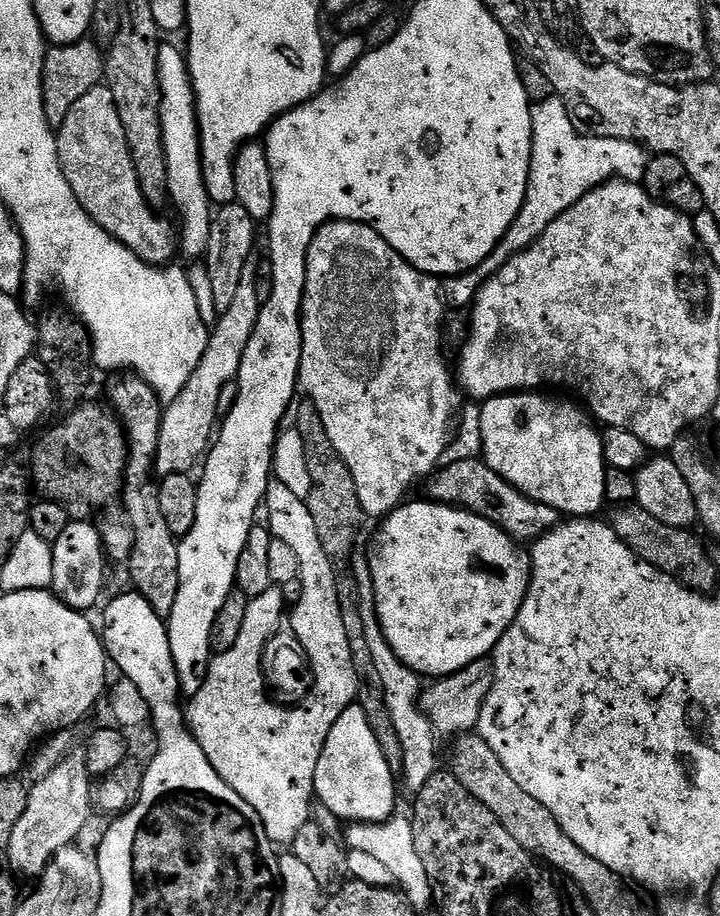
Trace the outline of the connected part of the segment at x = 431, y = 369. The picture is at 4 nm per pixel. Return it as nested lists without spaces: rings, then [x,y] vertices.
[[[331,220],[320,227],[310,242],[308,261],[306,262],[306,290],[304,291],[304,310],[300,313],[302,326],[302,358],[300,359],[299,387],[307,399],[318,406],[318,414],[322,418],[322,426],[326,426],[326,434],[330,434],[330,442],[334,442],[334,450],[346,462],[354,478],[354,490],[358,490],[358,502],[362,506],[365,517],[383,518],[395,508],[400,507],[404,496],[411,490],[412,484],[420,479],[431,477],[437,471],[442,454],[454,435],[454,425],[462,415],[461,389],[457,381],[448,373],[448,364],[444,361],[446,349],[442,343],[442,329],[446,315],[446,301],[442,295],[442,284],[435,276],[419,272],[406,258],[402,258],[374,231],[369,224],[359,224],[353,220]]]

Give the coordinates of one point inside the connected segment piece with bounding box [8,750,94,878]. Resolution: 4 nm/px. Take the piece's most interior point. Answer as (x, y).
(58, 808)

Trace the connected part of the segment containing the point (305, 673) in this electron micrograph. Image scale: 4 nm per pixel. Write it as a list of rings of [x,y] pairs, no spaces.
[[[287,599],[280,604],[276,621],[264,644],[260,644],[256,672],[260,672],[260,696],[264,696],[264,704],[276,708],[276,712],[301,712],[308,700],[312,700],[312,692],[316,692],[316,659],[308,652],[308,644],[304,644],[304,636],[300,636],[296,628],[296,615],[290,611]]]

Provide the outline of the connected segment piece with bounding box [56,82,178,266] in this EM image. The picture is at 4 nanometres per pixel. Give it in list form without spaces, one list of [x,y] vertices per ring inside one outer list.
[[[101,82],[74,102],[70,114],[66,114],[66,122],[62,122],[56,132],[56,149],[74,198],[78,198],[82,210],[86,210],[106,234],[122,242],[122,246],[138,254],[147,264],[168,266],[175,261],[172,259],[177,259],[177,229],[173,221],[171,224],[163,220],[142,194],[138,170],[134,170],[134,158],[126,142],[126,130],[122,130],[122,118],[118,118],[118,106],[107,83]]]

